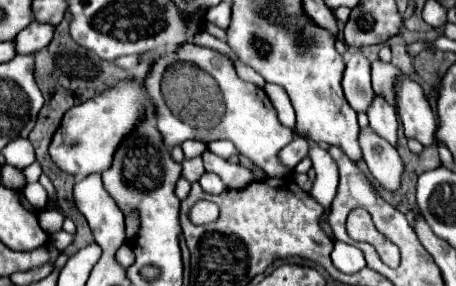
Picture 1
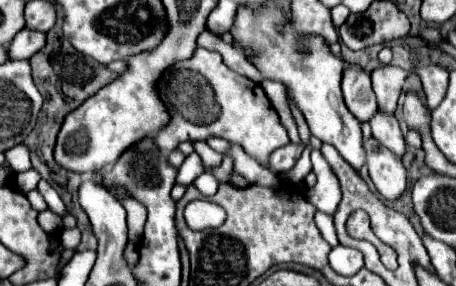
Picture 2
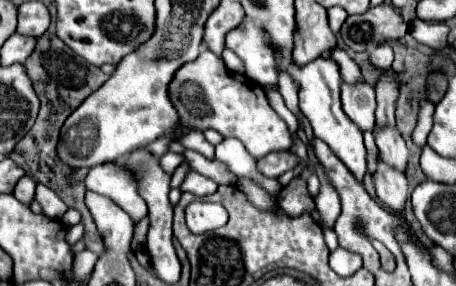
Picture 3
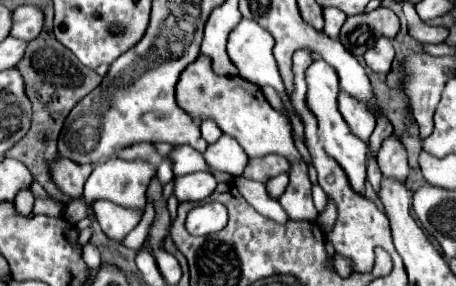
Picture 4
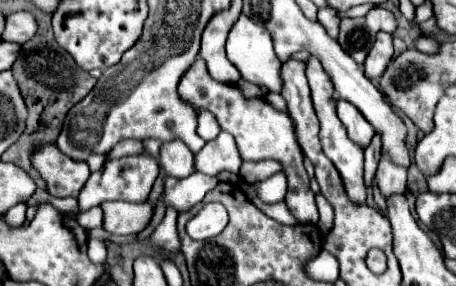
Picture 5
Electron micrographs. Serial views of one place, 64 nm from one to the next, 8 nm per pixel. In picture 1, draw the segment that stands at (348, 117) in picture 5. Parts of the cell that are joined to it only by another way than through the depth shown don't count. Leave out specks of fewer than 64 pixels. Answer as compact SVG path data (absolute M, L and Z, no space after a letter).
M354 52L348 56L344 78L342 78L344 96L356 112L366 112L374 90L370 84L370 62L362 52Z

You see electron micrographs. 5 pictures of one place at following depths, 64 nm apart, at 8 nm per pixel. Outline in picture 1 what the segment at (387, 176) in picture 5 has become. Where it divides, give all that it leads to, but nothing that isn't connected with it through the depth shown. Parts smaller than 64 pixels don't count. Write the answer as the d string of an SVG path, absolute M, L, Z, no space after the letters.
M374 94L374 102L368 108L368 120L376 134L380 134L384 140L388 140L392 146L398 142L398 116L396 108L388 104L380 94Z

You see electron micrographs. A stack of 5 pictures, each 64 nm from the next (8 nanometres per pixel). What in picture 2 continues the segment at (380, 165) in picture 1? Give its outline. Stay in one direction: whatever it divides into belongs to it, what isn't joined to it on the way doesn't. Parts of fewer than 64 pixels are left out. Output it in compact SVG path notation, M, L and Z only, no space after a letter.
M376 138L364 140L364 150L366 150L366 166L378 192L386 200L400 198L400 194L406 188L406 168L402 160L398 156L392 156L388 148L376 144Z

